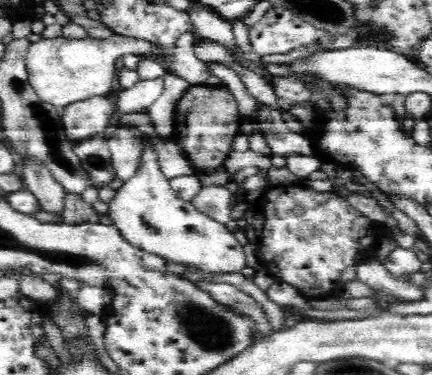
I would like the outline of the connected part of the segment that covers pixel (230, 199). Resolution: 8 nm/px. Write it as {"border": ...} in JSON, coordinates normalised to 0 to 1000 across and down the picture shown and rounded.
{"border":[[[468,496],[442,523],[442,544],[465,565],[481,571],[502,592],[532,587],[530,568],[544,539],[544,523],[516,496]]]}

